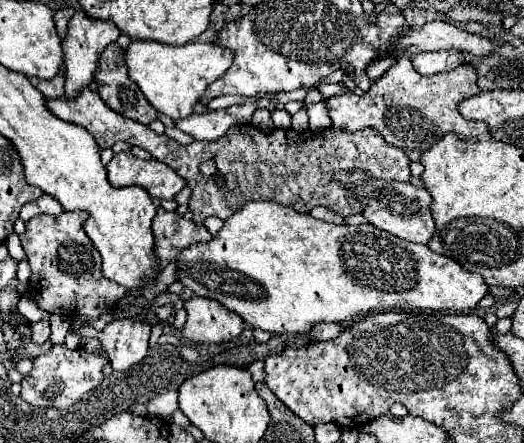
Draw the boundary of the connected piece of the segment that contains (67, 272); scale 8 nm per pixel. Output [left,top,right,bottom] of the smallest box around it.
[21,211,127,319]

